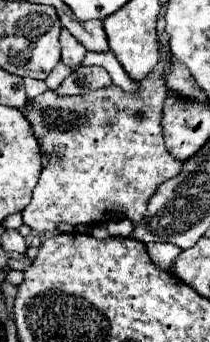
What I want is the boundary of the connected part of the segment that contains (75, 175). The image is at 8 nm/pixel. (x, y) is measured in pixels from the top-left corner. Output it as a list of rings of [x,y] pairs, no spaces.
[[[161,44],[159,62],[143,80],[137,80],[137,92],[125,92],[123,88],[111,84],[103,90],[85,96],[59,96],[53,90],[39,94],[23,106],[23,116],[29,122],[33,136],[39,142],[41,152],[47,154],[47,164],[41,170],[39,186],[33,190],[33,198],[23,214],[23,224],[35,232],[55,232],[59,224],[105,224],[113,218],[129,218],[141,222],[147,212],[149,198],[167,180],[179,174],[181,162],[173,158],[163,142],[161,114],[163,98],[167,92],[165,76],[171,70],[171,50]]]

